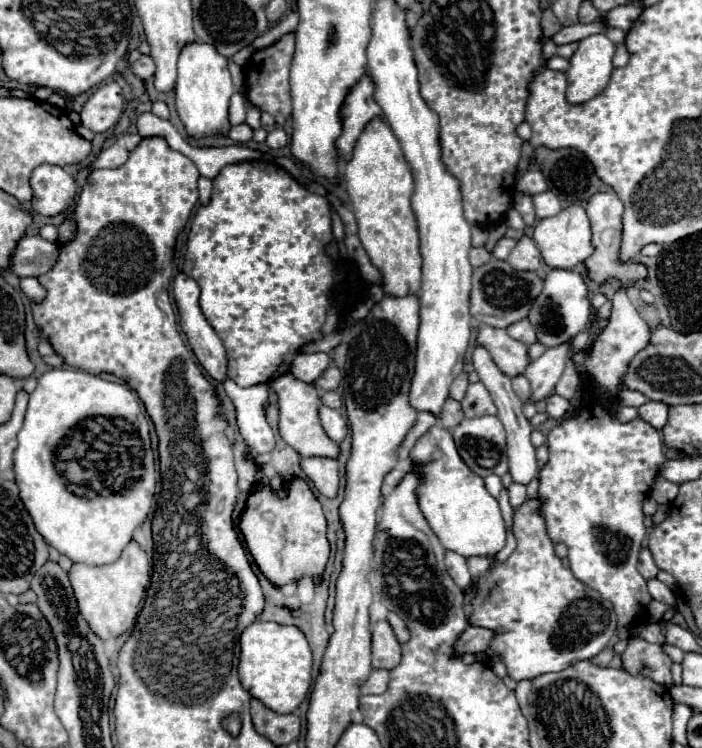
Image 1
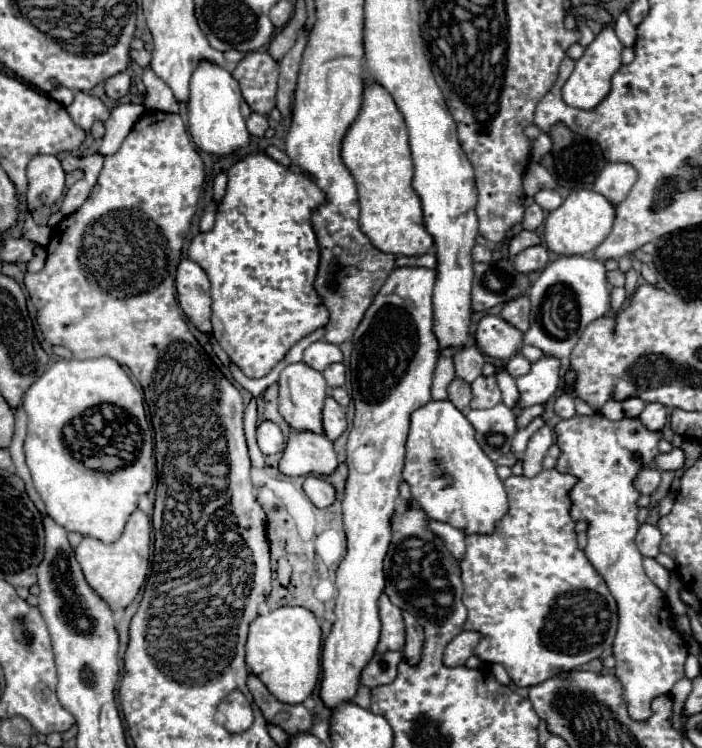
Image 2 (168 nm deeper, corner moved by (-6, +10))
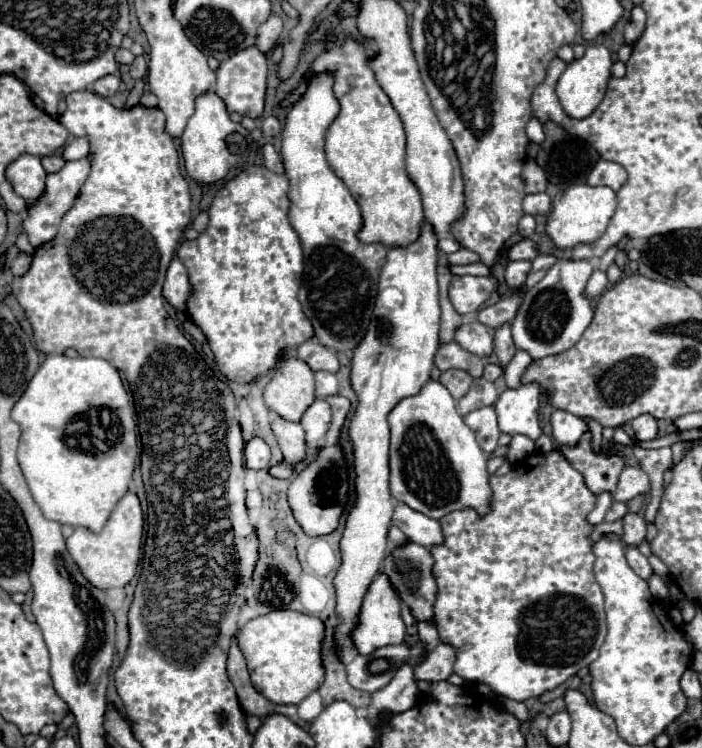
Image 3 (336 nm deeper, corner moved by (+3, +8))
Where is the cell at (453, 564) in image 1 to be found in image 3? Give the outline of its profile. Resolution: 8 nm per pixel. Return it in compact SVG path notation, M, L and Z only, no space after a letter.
M399 503L393 515L393 525L397 525L411 541L423 545L423 547L435 547L437 543L443 543L443 531L439 521L409 509L407 505Z

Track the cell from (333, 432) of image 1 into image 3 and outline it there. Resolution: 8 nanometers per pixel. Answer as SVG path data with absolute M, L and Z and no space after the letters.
M315 399L311 403L311 407L305 411L303 419L301 419L309 449L317 449L321 445L321 441L327 435L329 423L331 423L331 407L329 407L329 403L325 399Z

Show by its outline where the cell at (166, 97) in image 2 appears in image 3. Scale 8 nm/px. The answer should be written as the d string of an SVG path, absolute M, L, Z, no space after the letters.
M135 57L135 61L130 65L130 75L135 81L141 81L148 73L148 65L143 57Z

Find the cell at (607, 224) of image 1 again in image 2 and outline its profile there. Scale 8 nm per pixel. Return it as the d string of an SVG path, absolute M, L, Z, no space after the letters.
M606 163L594 181L594 191L618 205L622 199L626 199L628 191L636 183L636 177L636 169L630 163Z

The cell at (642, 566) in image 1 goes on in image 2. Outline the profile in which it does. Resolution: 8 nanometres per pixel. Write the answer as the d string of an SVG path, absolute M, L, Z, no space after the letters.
M650 523L640 525L636 535L636 545L644 557L656 557L660 553L660 541L662 541L662 535L656 525L650 525Z

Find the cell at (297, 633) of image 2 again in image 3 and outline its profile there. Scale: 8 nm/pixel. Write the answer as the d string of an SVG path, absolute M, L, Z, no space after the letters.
M279 609L255 617L239 629L237 643L247 661L247 669L255 689L277 705L297 705L323 683L321 639L323 621L317 617Z

